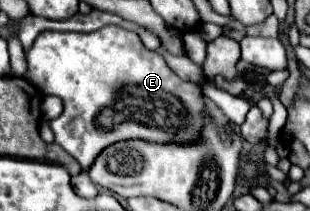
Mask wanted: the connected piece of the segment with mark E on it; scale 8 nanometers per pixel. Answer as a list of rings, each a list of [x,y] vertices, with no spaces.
[[[109,25],[95,33],[41,33],[33,47],[25,53],[27,57],[27,79],[41,89],[43,95],[57,95],[63,99],[63,113],[49,125],[55,133],[55,143],[61,145],[71,157],[87,171],[97,155],[117,143],[129,139],[143,139],[149,143],[197,143],[203,137],[205,121],[205,101],[203,91],[197,83],[179,79],[163,55],[143,47],[139,35],[125,31],[121,27]]]

